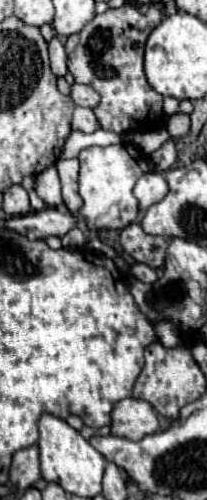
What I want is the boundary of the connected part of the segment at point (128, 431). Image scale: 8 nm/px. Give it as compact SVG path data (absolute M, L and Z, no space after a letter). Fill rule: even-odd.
M124 398L114 404L112 408L112 422L110 422L110 434L122 436L128 440L142 440L148 434L154 434L158 430L158 418L154 408L136 398Z

